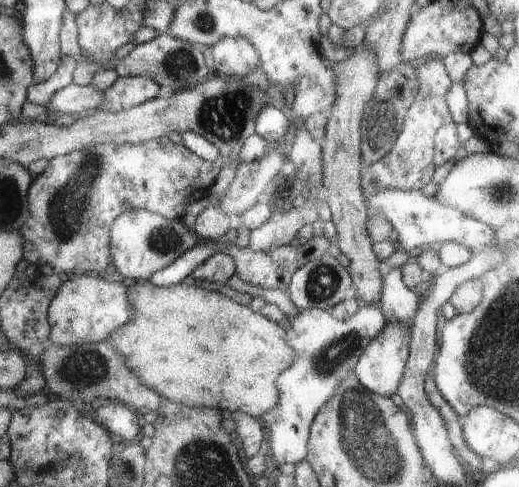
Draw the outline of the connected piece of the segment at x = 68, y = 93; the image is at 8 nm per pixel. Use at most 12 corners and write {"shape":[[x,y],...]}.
{"shape":[[72,82],[47,106],[79,118],[100,108],[104,91]]}

